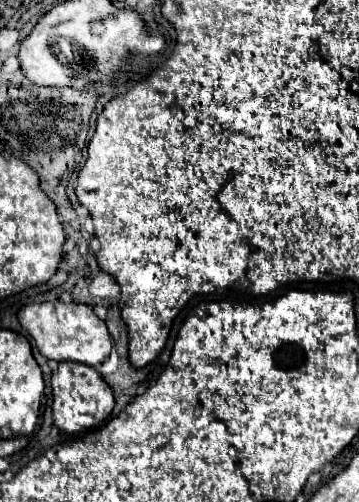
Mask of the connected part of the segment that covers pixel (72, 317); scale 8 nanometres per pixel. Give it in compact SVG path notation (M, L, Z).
M60 301L32 303L18 311L18 321L32 335L38 351L46 359L78 361L78 363L86 363L94 367L102 363L112 351L110 333L106 329L106 323L94 315L90 305L84 305L84 303L68 303L68 305Z

